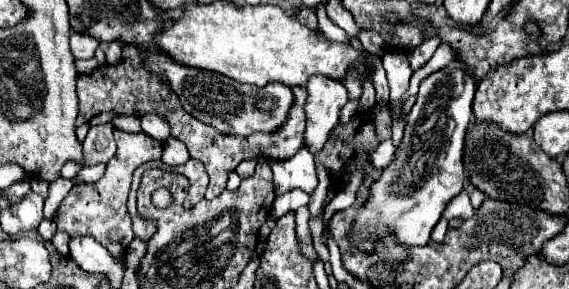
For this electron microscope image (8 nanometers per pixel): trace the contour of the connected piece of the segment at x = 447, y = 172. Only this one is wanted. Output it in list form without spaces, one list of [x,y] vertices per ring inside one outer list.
[[[459,63],[443,67],[421,81],[417,101],[407,115],[405,135],[403,135],[401,147],[395,153],[395,161],[389,167],[385,167],[379,181],[373,183],[369,201],[359,209],[355,231],[349,237],[361,251],[373,251],[375,249],[373,241],[381,237],[385,229],[393,231],[397,241],[401,241],[403,245],[427,245],[429,243],[429,235],[433,227],[437,225],[445,205],[463,191],[463,181],[465,181],[463,149],[465,149],[465,133],[473,117],[471,113],[473,99],[475,99],[475,81],[473,77],[469,77],[465,67]]]

